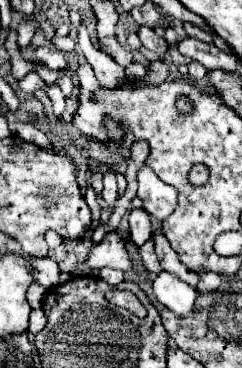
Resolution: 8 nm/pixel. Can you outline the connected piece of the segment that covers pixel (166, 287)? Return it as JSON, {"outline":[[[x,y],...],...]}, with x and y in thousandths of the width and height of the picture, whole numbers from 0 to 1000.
{"outline":[[[665,739],[632,764],[632,793],[645,813],[698,837],[723,859],[781,859],[806,848],[806,815],[814,815],[814,788],[731,750],[698,739]]]}

